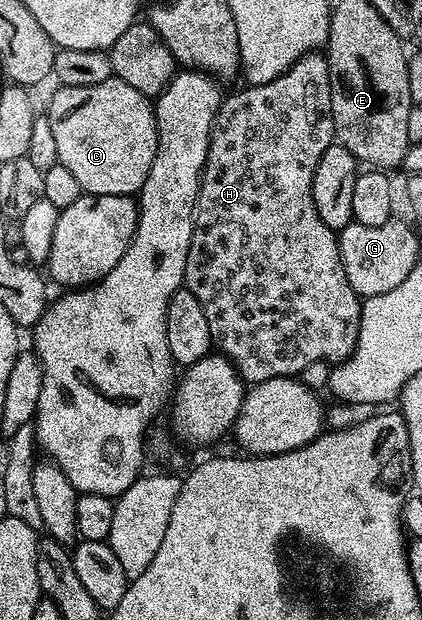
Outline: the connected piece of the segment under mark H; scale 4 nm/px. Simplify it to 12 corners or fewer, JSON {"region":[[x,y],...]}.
{"region":[[328,59],[222,99],[184,287],[246,385],[352,356]]}

